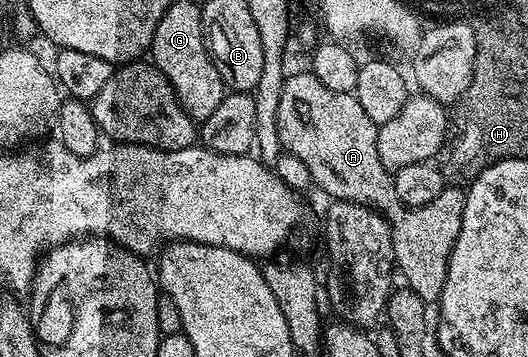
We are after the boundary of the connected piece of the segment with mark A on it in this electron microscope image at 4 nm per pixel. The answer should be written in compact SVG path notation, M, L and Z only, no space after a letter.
M312 71L303 74L295 75L294 77L285 78L285 86L283 87L283 95L279 99L279 115L277 116L277 130L279 131L279 139L281 140L282 150L291 155L295 155L304 165L307 166L307 171L311 171L311 179L314 186L319 190L322 189L326 193L326 198L334 201L350 201L351 203L363 203L367 207L377 210L387 219L387 223L391 227L391 239L393 240L393 260L395 269L398 274L405 276L404 284L411 291L415 291L415 295L419 295L419 299L423 299L426 303L440 302L443 295L443 283L447 283L447 267L451 259L451 251L455 247L455 243L459 239L459 231L463 227L463 211L465 210L465 195L464 188L447 187L435 199L431 199L431 203L427 203L419 209L411 209L406 207L399 199L399 195L393 186L394 174L383 167L383 159L379 159L379 143L377 142L378 126L371 123L371 119L367 116L367 111L363 111L363 107L359 107L356 96L343 91L330 91L328 87L323 87L323 83L319 83L319 79L315 79Z

